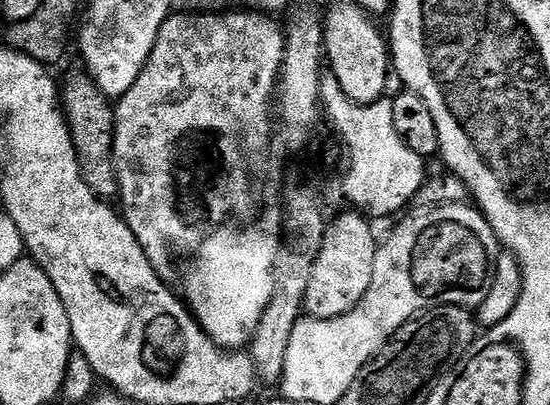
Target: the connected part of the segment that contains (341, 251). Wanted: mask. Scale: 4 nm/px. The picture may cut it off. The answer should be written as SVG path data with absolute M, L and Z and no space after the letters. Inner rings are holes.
M360 212L341 214L325 228L325 239L319 248L311 280L307 280L304 313L310 318L338 318L355 308L371 288L378 239L373 239L370 219Z

